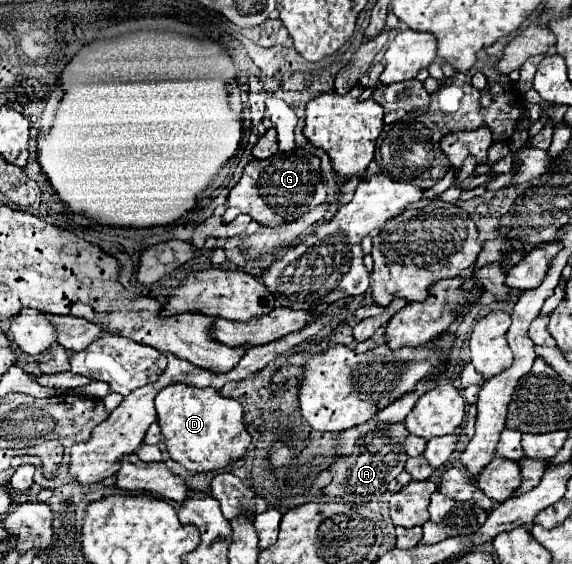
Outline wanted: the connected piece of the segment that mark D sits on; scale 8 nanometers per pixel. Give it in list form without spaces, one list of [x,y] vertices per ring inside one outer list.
[[[171,383],[155,397],[155,407],[171,459],[189,471],[223,469],[231,461],[243,457],[251,443],[241,403],[237,399],[223,397],[211,387],[199,389],[185,383]]]

